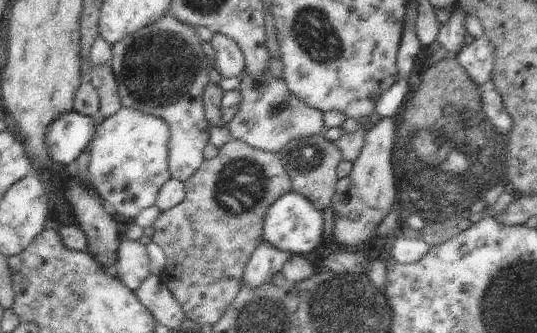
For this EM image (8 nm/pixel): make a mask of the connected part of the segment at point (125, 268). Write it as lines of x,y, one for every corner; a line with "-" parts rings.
123,239
118,246
113,273
132,291
139,288
150,275
150,258
146,246
138,240

